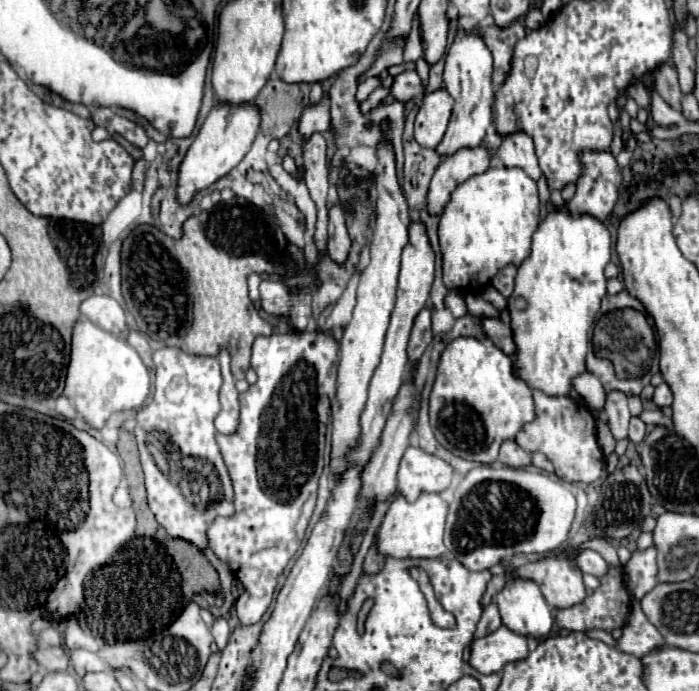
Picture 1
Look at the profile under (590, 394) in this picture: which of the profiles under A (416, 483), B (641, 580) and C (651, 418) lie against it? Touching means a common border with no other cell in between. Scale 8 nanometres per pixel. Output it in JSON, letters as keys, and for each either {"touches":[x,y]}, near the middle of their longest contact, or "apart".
{"A":"apart","B":"apart","C":"apart"}

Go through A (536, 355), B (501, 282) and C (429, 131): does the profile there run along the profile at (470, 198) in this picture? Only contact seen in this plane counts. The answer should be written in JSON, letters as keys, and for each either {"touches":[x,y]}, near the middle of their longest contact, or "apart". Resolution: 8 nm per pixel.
{"A":{"touches":[530,245]},"B":{"touches":[501,268]},"C":"apart"}

